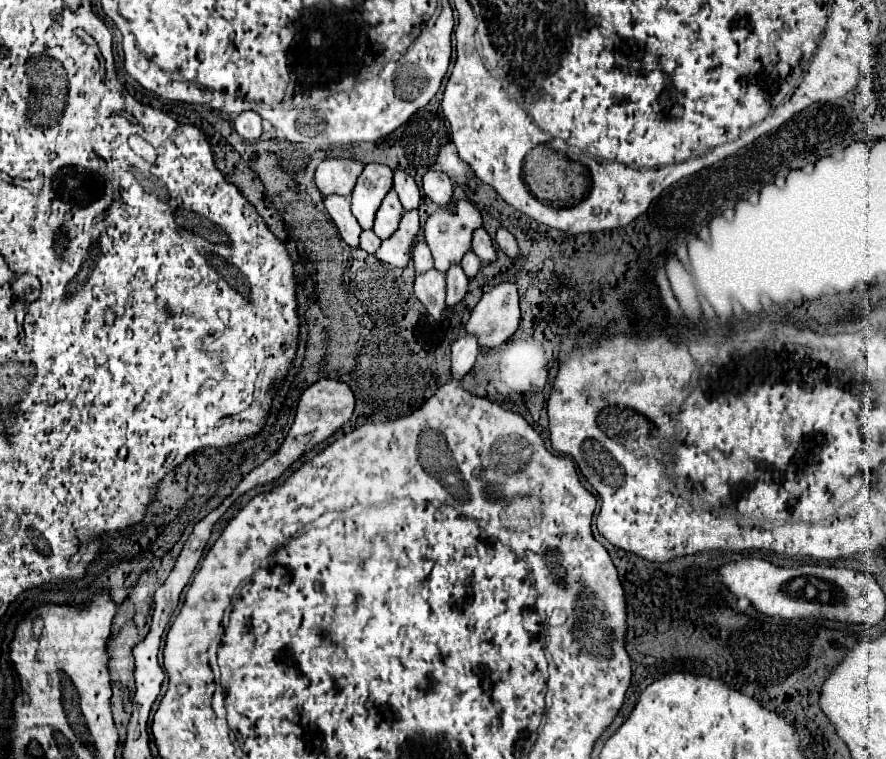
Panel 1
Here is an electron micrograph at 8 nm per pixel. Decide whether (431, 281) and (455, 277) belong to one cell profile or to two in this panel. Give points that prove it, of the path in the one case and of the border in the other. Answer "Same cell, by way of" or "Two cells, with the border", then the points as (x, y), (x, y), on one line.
Two cells, with the border (445, 275), (447, 284), (445, 303), (447, 304), (448, 308)

